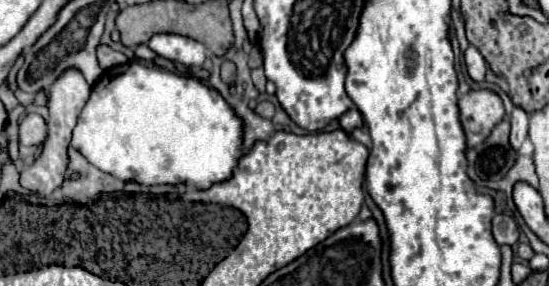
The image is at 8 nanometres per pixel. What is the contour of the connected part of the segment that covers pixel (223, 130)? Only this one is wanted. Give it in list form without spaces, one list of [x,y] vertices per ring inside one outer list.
[[[127,62],[107,70],[93,86],[91,98],[81,110],[73,128],[71,146],[79,150],[93,166],[113,174],[119,180],[137,184],[191,184],[205,190],[211,184],[223,182],[233,174],[241,158],[243,124],[223,100],[223,96],[193,78],[181,78],[171,72]]]

